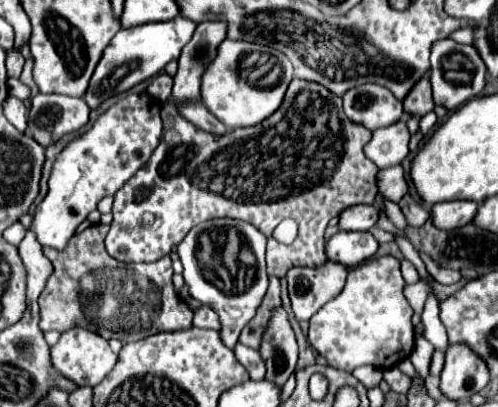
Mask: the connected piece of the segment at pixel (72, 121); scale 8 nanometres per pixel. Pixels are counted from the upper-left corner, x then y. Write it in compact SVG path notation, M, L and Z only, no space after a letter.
M38 94L28 112L28 130L36 142L48 146L62 134L80 130L88 124L90 108L84 98L62 94Z

